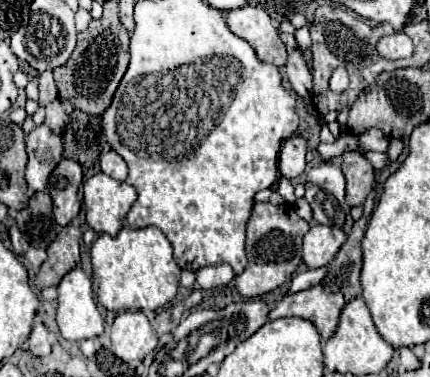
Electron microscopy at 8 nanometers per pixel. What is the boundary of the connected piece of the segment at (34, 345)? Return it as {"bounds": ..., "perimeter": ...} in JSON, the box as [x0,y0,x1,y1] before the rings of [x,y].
{"bounds":[26,323,50,355],"perimeter":[[[36,323],[30,337],[28,337],[28,343],[26,343],[26,349],[30,349],[34,355],[48,355],[50,353],[50,331],[42,325],[42,323]]]}

